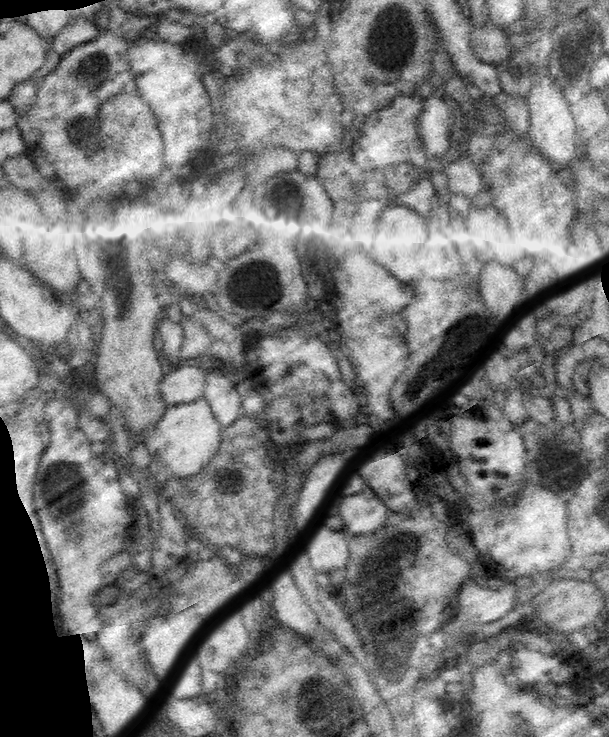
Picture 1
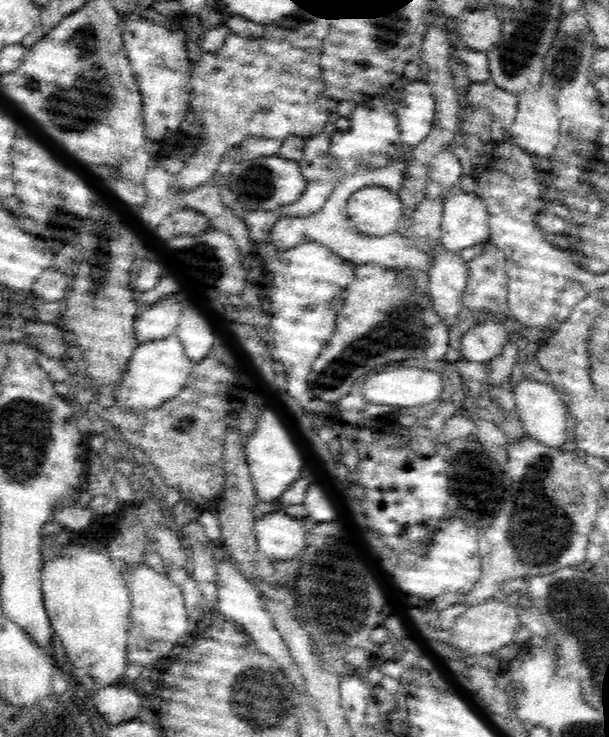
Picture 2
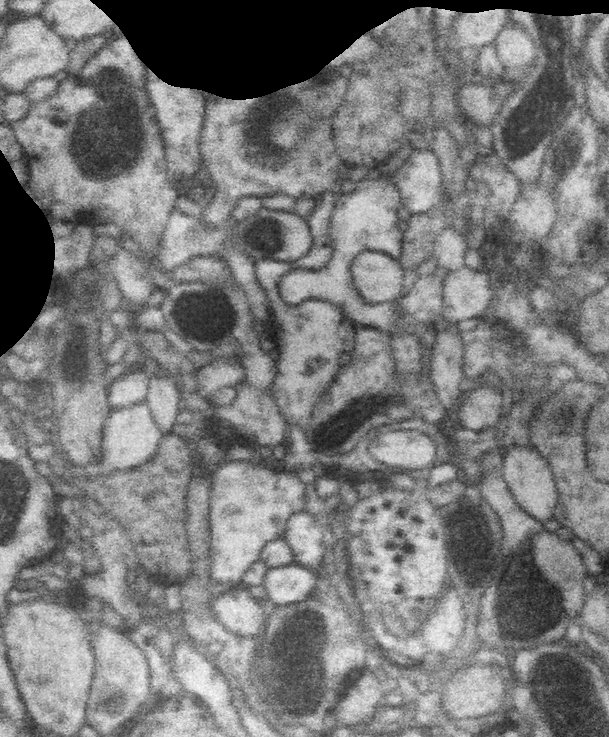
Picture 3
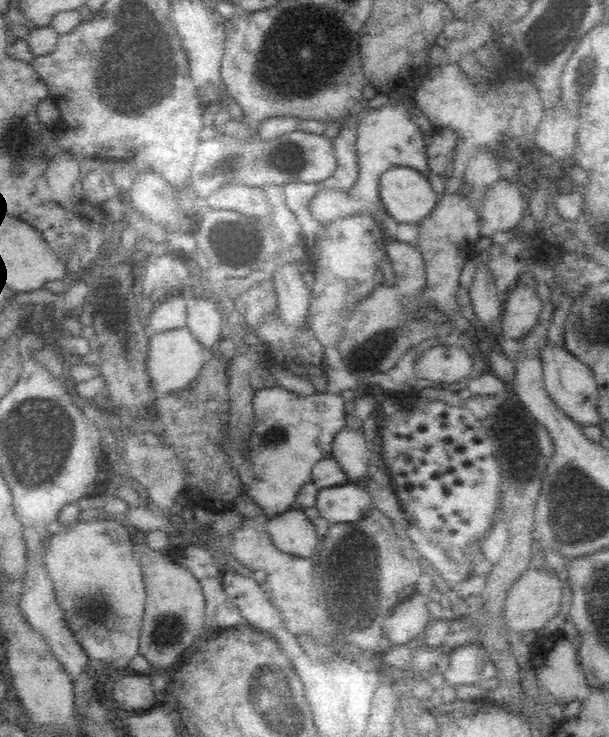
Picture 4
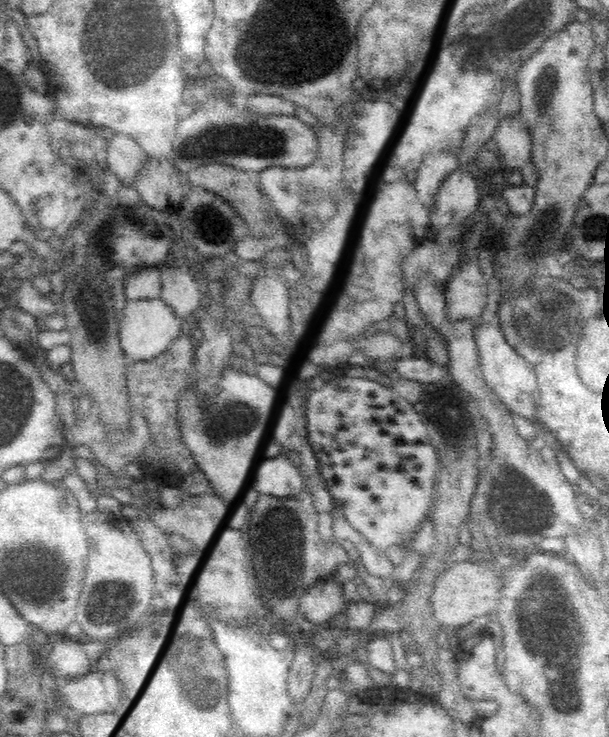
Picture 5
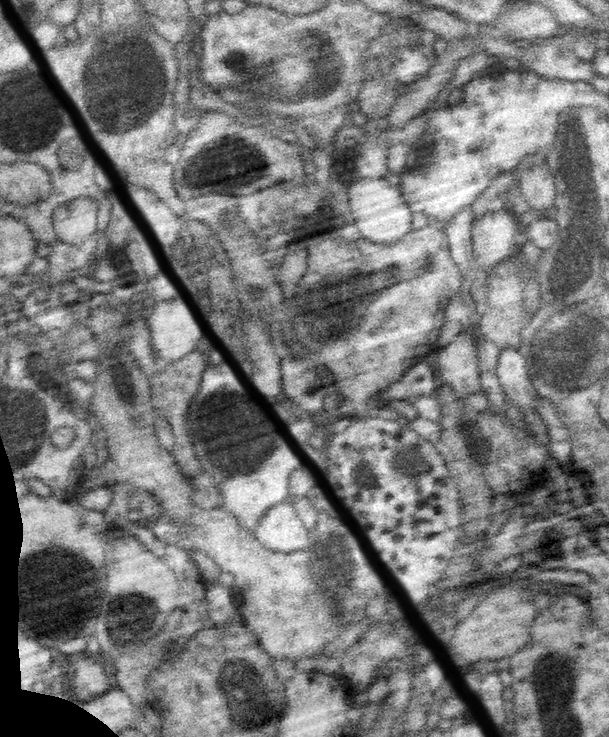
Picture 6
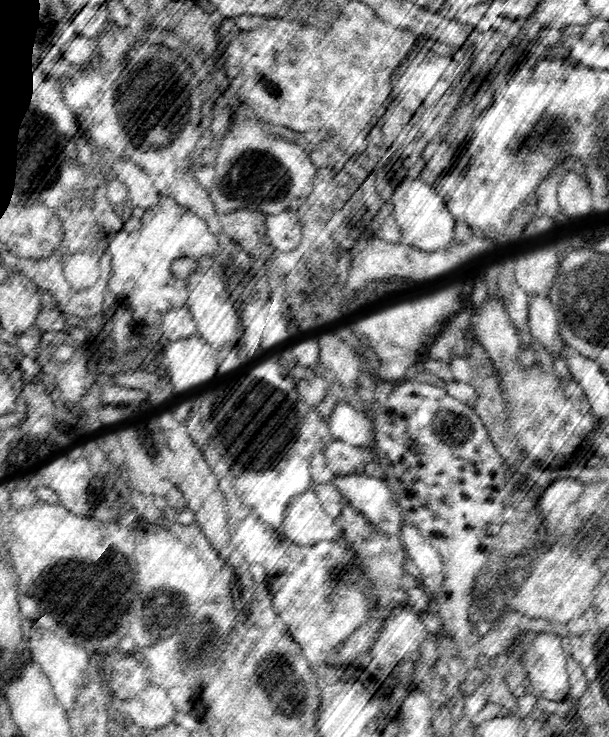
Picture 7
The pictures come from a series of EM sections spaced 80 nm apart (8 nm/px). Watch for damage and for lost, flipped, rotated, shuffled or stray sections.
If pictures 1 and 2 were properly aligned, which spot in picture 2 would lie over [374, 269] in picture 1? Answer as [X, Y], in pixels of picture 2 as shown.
[319, 251]

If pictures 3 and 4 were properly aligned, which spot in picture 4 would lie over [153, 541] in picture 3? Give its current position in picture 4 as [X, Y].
[199, 470]

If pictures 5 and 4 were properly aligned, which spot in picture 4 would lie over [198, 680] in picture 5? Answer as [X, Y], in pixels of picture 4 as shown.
[284, 709]

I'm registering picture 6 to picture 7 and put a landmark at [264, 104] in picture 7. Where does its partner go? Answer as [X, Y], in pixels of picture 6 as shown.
[236, 86]

